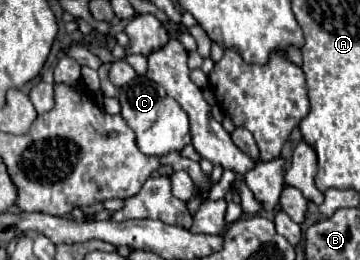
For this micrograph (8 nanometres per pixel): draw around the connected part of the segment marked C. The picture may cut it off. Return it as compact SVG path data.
M135 76L129 84L119 88L117 98L121 102L121 116L135 132L135 136L137 136L135 144L143 154L165 156L169 152L181 150L183 146L191 144L189 118L187 118L185 110L173 98L169 98L165 94L163 86L159 86L157 82L153 82L145 76Z

